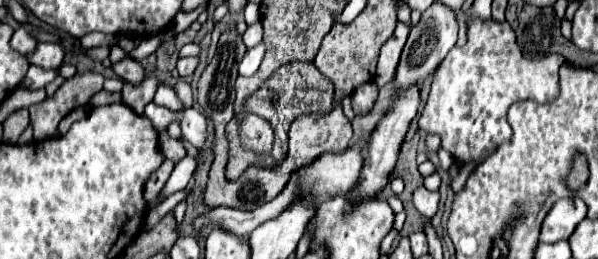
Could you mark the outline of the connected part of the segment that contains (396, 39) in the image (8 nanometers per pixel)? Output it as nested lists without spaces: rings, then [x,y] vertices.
[[[398,22],[394,34],[382,46],[380,60],[378,60],[378,70],[376,70],[376,78],[374,78],[378,88],[382,88],[384,84],[388,84],[394,78],[394,72],[396,72],[396,66],[398,66],[398,60],[400,60],[400,52],[406,44],[406,38],[408,38],[408,30],[410,30],[408,26]]]

